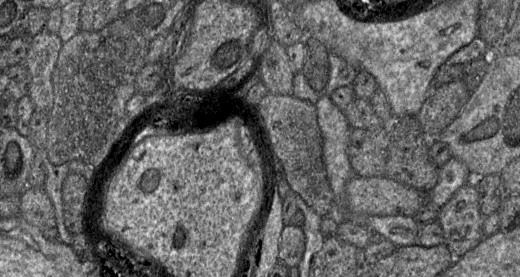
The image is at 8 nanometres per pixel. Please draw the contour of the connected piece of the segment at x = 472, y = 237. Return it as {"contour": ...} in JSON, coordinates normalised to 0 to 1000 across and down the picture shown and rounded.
{"contour":[[[913,646],[883,679],[863,726],[846,751],[842,794],[854,845],[854,877],[871,913],[871,924],[887,928],[896,910],[919,884],[931,859],[931,780],[923,762],[921,697],[913,671]]]}

